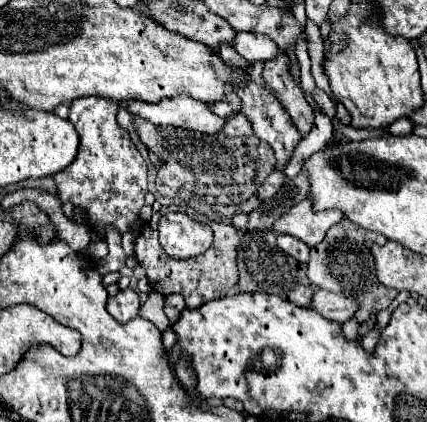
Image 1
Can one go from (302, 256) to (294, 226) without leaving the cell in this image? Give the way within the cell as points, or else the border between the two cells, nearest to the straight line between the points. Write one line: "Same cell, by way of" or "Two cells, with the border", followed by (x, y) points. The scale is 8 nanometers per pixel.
Two cells, with the border (276, 233), (289, 234), (289, 236), (294, 236), (295, 238), (302, 240), (303, 242), (305, 242), (305, 244), (308, 244), (311, 247)

